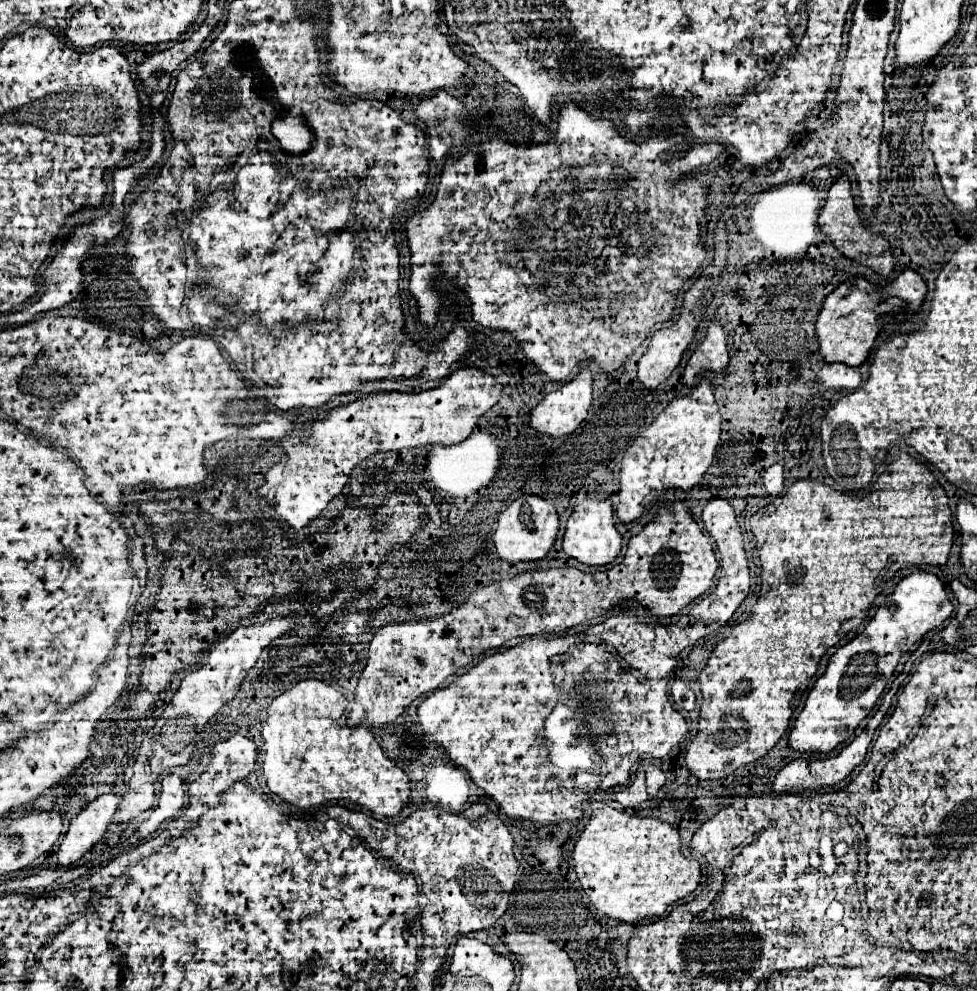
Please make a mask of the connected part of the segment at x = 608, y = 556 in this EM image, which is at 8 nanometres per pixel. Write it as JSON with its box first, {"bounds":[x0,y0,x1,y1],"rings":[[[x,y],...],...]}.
{"bounds":[562,496,622,566],"rings":[[[592,496],[574,508],[572,516],[568,518],[562,540],[562,550],[566,552],[566,556],[576,558],[586,566],[606,566],[620,556],[620,548],[622,548],[622,536],[616,530],[614,512],[608,498]]]}

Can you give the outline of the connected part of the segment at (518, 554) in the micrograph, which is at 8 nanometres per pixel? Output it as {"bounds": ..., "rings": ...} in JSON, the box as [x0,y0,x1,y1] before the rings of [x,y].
{"bounds":[494,496,558,562],"rings":[[[524,496],[514,500],[500,516],[498,530],[494,534],[494,546],[498,556],[508,562],[522,560],[542,560],[554,546],[558,534],[558,514],[556,508],[540,496]]]}

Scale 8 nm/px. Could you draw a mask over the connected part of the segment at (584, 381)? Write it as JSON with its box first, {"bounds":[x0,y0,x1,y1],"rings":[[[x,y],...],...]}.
{"bounds":[530,368,592,438],"rings":[[[582,368],[580,374],[572,382],[544,396],[544,400],[530,414],[530,428],[534,428],[540,434],[554,436],[554,438],[568,436],[574,430],[578,430],[578,426],[584,422],[590,404],[592,404],[592,372],[590,368]]]}

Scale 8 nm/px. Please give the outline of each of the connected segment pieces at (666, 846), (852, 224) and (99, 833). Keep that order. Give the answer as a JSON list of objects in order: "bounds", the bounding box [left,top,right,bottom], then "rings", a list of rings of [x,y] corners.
[{"bounds":[572,801,702,924],"rings":[[[591,801],[590,807],[590,822],[580,834],[572,858],[582,890],[600,912],[634,924],[662,916],[670,904],[696,890],[702,878],[700,862],[682,856],[680,836],[670,824],[620,812],[604,802]]]},{"bounds":[818,178,892,276],"rings":[[[840,178],[828,192],[828,200],[826,200],[826,206],[822,208],[820,212],[820,218],[818,218],[818,224],[820,224],[820,230],[828,236],[828,240],[832,242],[832,246],[846,258],[850,260],[856,260],[860,262],[862,266],[874,270],[876,274],[880,276],[888,276],[892,272],[892,250],[890,250],[890,244],[878,236],[878,234],[872,234],[868,226],[864,226],[860,222],[860,216],[858,216],[858,210],[856,210],[856,204],[854,204],[854,198],[852,198],[852,192],[850,192],[850,182],[848,178]]]},{"bounds":[58,794,118,866],"rings":[[[104,794],[84,806],[76,818],[70,820],[68,832],[64,834],[58,846],[58,864],[72,866],[76,864],[104,834],[118,806],[118,796]]]}]

